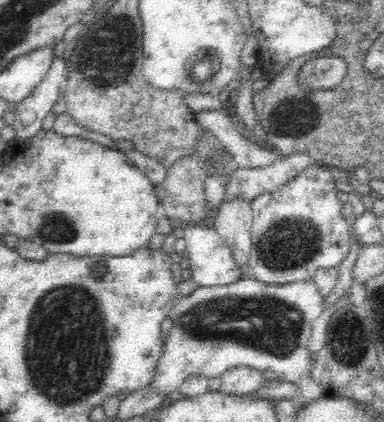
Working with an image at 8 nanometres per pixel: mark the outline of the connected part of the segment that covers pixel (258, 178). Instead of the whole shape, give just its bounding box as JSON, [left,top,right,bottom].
[226,152,316,199]

